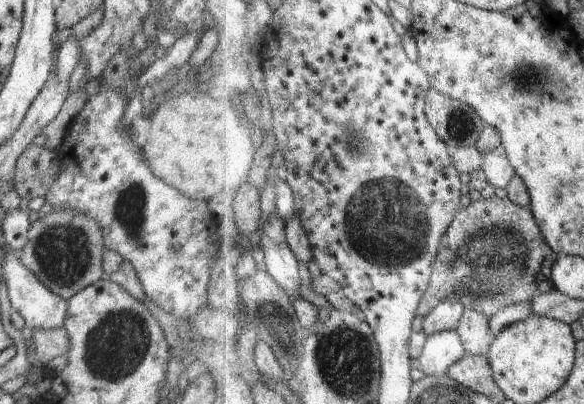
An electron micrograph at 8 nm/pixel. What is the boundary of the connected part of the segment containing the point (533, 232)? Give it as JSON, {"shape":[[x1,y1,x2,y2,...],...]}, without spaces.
{"shape":[[481,197,467,208,461,209,451,224,450,231,445,234,438,263,435,264,434,277,430,282,430,291,419,305,418,315,426,318,443,300,455,296,463,301,467,309,480,311,490,319,513,305,533,302,540,294,537,277,543,271,543,261,553,255,553,252,555,253,533,209,523,207,511,198]]}

